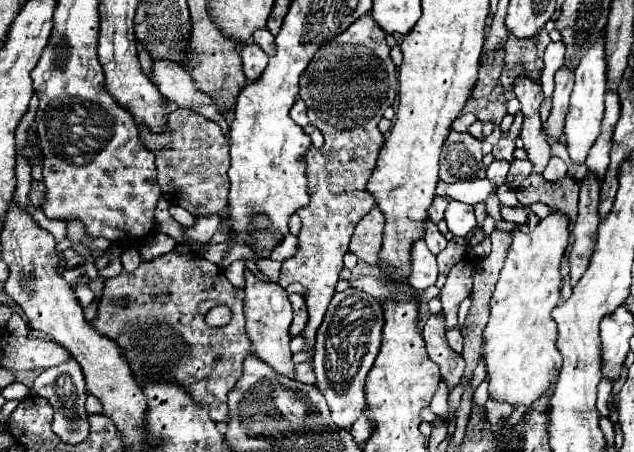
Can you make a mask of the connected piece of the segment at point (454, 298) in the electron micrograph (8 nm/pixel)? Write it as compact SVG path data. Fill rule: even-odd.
M461 260L457 268L451 268L447 276L447 284L443 286L441 292L441 302L443 302L443 314L445 314L445 330L451 330L457 326L457 310L459 304L471 294L471 282L475 276L475 266L467 260Z

